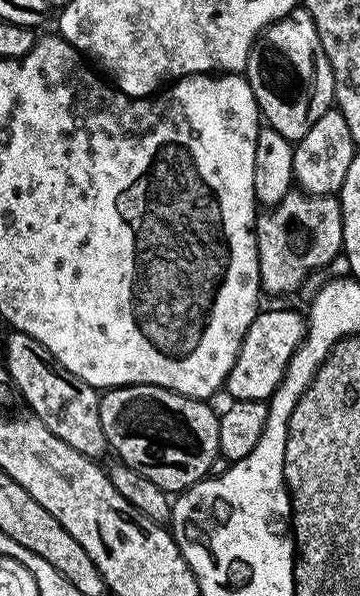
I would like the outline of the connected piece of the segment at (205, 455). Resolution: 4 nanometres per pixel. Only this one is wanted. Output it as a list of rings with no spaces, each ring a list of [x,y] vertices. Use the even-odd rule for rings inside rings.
[[[128,384],[122,388],[111,388],[100,393],[101,405],[99,406],[99,418],[103,422],[103,434],[107,438],[110,449],[115,453],[117,451],[116,459],[120,463],[125,464],[129,468],[134,468],[144,478],[150,479],[155,486],[162,489],[168,494],[180,494],[186,488],[197,484],[200,480],[206,479],[211,470],[211,462],[215,461],[219,455],[219,416],[215,411],[213,413],[212,403],[204,400],[192,400],[190,396],[184,396],[178,392],[172,392],[166,388],[159,386],[151,386],[150,384]]]

